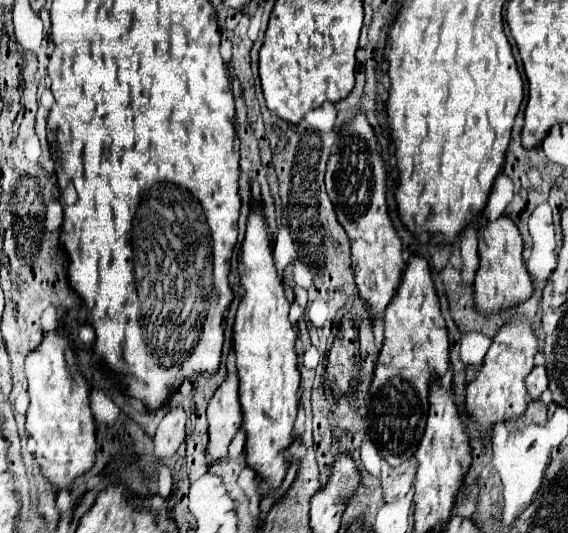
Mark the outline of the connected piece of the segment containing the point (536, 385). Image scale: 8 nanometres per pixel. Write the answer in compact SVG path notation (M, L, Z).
M536 366L528 376L526 376L526 388L528 394L538 400L542 396L542 392L548 388L548 374L544 366Z

